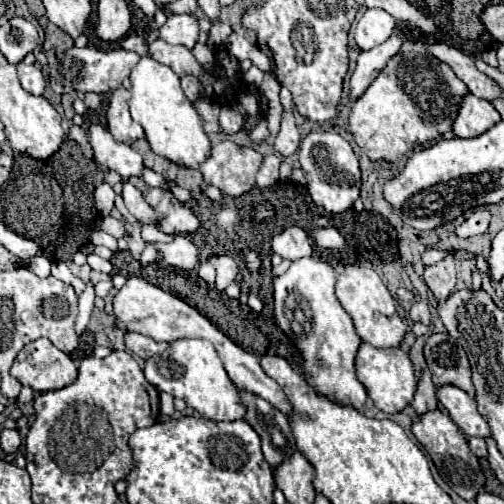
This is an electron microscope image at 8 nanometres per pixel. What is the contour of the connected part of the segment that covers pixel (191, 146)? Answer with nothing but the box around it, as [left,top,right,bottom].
[131,58,211,168]

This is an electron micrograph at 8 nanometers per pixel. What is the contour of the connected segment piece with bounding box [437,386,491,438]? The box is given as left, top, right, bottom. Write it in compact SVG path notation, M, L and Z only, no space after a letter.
M441 386L437 390L437 398L451 416L451 420L463 430L465 436L479 436L489 438L491 430L485 422L485 418L479 414L475 400L465 394L457 386Z

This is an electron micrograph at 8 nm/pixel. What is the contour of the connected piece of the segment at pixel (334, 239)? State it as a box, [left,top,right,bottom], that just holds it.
[313,226,347,250]

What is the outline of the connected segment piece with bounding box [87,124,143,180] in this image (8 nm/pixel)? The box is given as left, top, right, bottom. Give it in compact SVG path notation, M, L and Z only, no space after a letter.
M95 124L87 130L89 142L95 152L95 162L103 170L115 170L121 174L123 180L131 176L141 176L143 172L143 156L133 150L129 144L119 144L109 138L109 132Z

